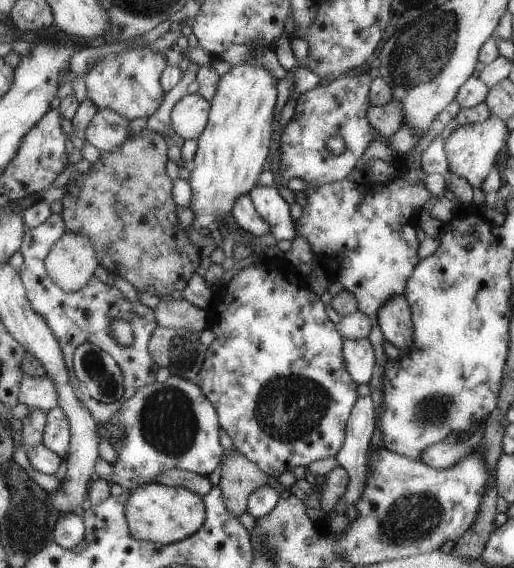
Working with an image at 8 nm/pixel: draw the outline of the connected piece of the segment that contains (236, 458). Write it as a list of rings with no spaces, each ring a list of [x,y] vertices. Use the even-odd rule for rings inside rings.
[[[235,449],[226,452],[226,458],[220,466],[219,488],[225,508],[230,515],[238,518],[245,513],[247,499],[250,494],[260,486],[270,484],[274,480],[263,474],[252,462],[249,462]]]

